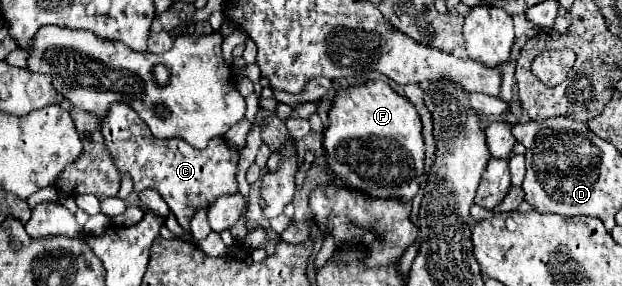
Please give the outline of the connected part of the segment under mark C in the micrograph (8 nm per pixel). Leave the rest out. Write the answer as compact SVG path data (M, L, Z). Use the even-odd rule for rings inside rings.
M114 103L106 117L102 117L102 137L104 145L122 175L130 175L134 181L134 191L142 193L144 189L156 189L170 211L176 215L178 223L188 229L188 221L198 207L212 205L224 193L236 193L236 163L238 151L230 149L222 137L212 139L206 149L196 149L182 139L158 139L150 135L150 129L138 113L126 103Z

